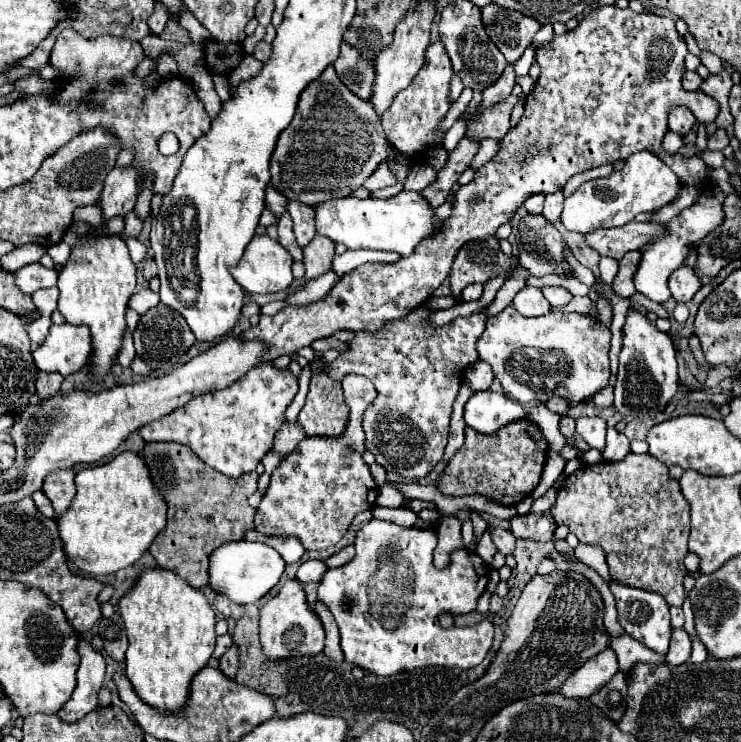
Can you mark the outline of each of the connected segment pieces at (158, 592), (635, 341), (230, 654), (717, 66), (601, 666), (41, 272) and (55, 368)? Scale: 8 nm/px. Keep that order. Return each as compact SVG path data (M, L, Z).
M146 570L138 584L118 602L128 632L126 678L136 696L160 712L186 710L192 678L208 666L214 652L216 614L206 596L170 570Z
M628 312L624 324L624 346L620 352L618 380L614 384L614 410L624 418L634 410L646 412L652 408L666 408L670 398L678 392L678 364L676 350L668 334L660 332L652 322L646 320L640 312Z
M232 644L230 646L230 650L220 658L220 670L228 676L228 678L234 678L236 676L236 672L238 672L238 668L240 668L240 660L238 660L238 646L236 644Z
M702 52L702 54L700 54L700 60L702 60L702 64L704 64L704 66L710 70L710 74L720 74L720 72L724 70L722 60L720 60L716 54Z
M612 650L600 652L590 658L578 672L574 672L560 688L560 694L570 698L590 698L602 686L606 686L618 672L618 658Z
M34 262L22 270L16 272L16 284L22 288L22 292L34 294L42 288L52 288L58 282L58 272L44 268L40 262Z
M52 324L48 336L32 356L42 372L58 372L62 376L74 374L90 356L90 332L72 324Z

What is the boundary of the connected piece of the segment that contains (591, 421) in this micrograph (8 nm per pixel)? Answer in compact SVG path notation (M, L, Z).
M582 416L576 420L576 432L588 442L590 448L596 448L596 450L604 450L604 436L606 436L606 422L602 418L588 418L588 416Z

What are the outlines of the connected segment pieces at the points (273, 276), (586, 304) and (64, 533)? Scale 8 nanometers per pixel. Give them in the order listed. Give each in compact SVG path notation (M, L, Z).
M262 234L262 236L254 236L250 240L250 244L246 246L244 256L240 258L238 266L232 268L232 276L234 280L250 294L270 294L270 292L282 292L286 290L294 276L292 276L292 256L290 252L276 240L272 240L270 236Z
M574 296L570 304L560 308L551 306L551 312L562 312L564 314L578 312L580 314L588 314L591 309L591 300L588 296Z
M132 450L118 454L108 464L80 470L76 474L76 490L78 494L72 500L70 510L62 514L62 518L58 518L58 532L72 562L88 574L110 574L134 564L142 558L142 554L150 548L158 532L166 526L166 500L156 488L144 458Z

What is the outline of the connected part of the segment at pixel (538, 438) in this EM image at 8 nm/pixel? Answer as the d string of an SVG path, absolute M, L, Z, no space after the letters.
M528 420L508 424L496 434L480 434L472 428L466 428L464 446L454 452L434 486L446 496L482 494L498 504L512 506L526 498L538 484L546 450L548 442L544 434L534 422Z

